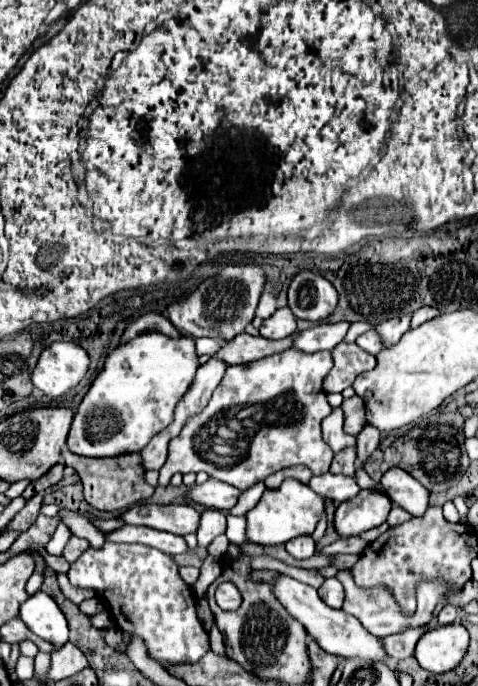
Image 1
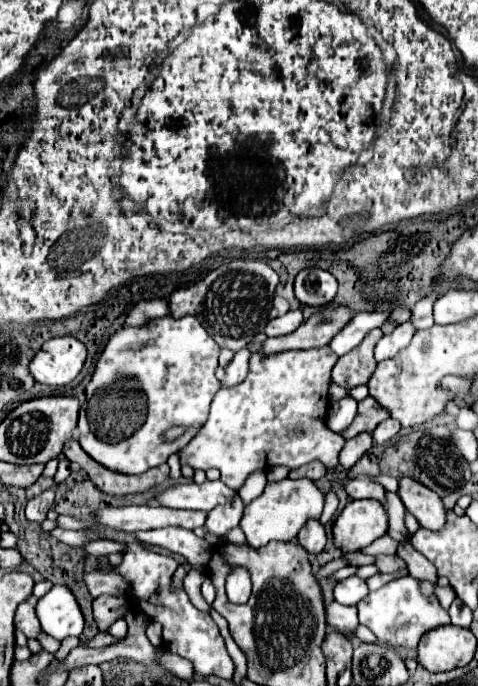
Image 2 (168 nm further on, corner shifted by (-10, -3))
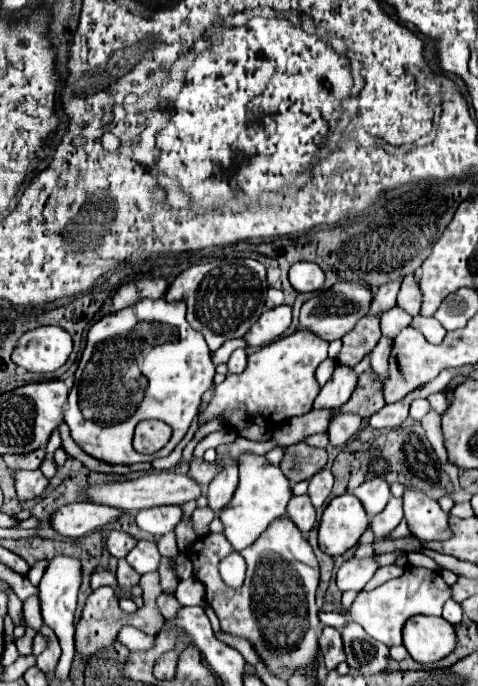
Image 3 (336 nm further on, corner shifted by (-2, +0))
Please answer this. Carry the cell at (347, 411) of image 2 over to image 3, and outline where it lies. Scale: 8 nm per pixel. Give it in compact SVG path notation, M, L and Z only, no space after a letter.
M336 368L334 376L326 382L314 400L314 408L342 408L356 388L352 368Z

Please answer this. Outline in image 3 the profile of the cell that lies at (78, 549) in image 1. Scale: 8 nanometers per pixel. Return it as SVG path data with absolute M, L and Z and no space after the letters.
M110 532L106 538L106 550L114 558L124 558L134 546L136 546L136 540L124 532Z

